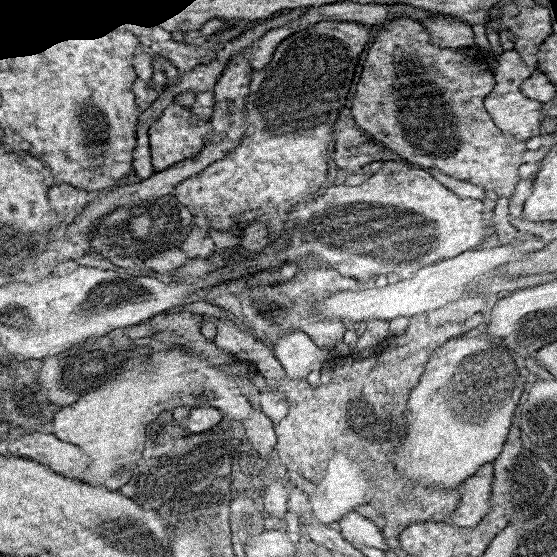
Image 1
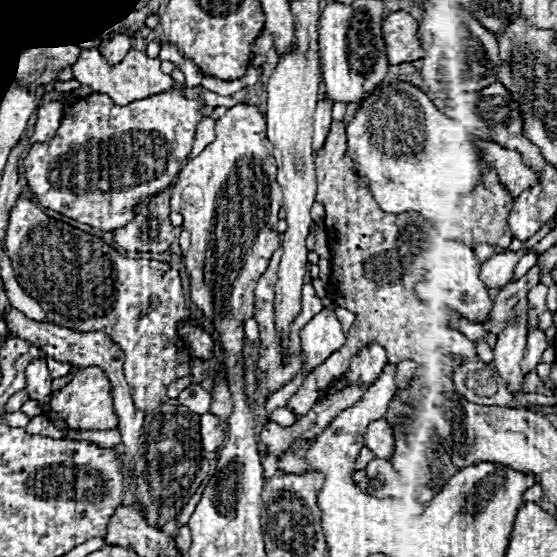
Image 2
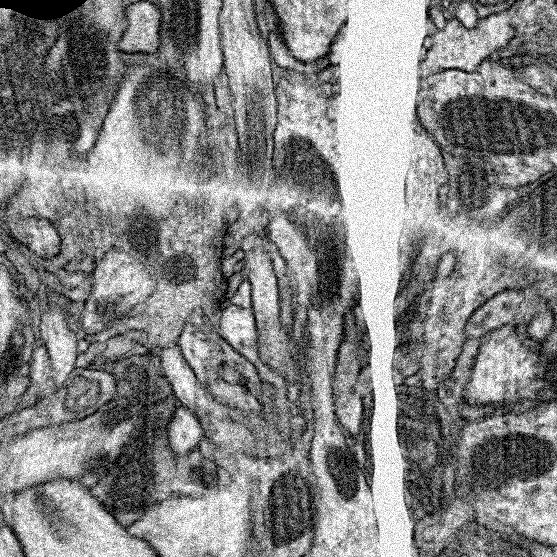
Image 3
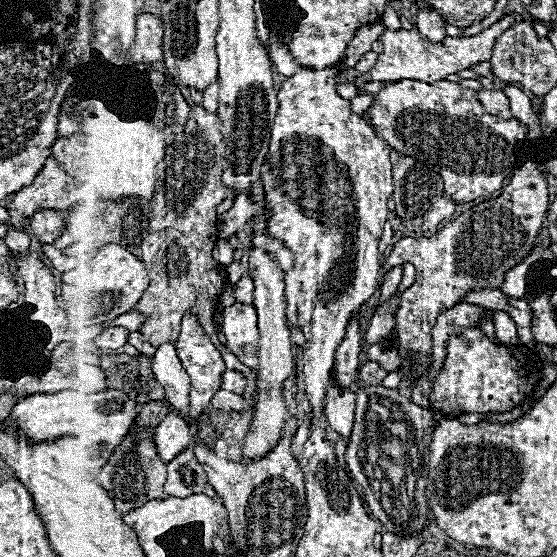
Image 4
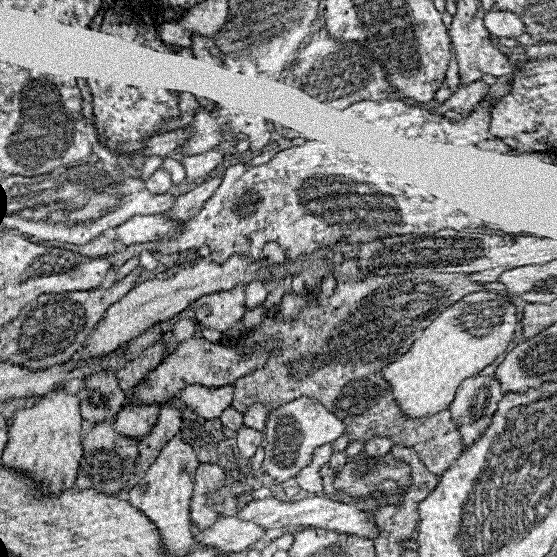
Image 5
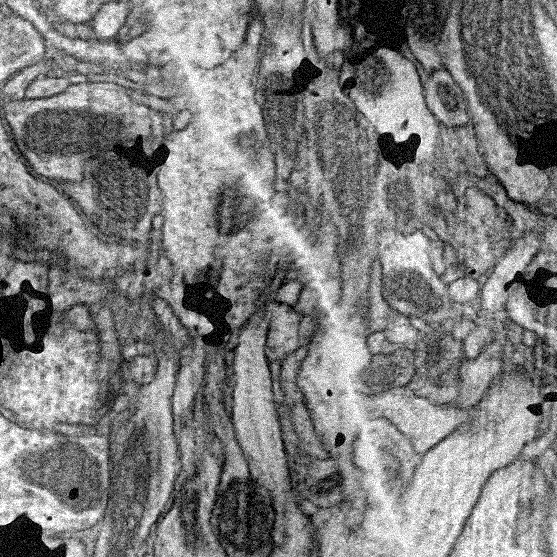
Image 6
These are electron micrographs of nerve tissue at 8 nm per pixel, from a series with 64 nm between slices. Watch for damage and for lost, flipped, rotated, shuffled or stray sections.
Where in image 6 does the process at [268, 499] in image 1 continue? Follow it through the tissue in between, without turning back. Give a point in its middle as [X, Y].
[398, 330]

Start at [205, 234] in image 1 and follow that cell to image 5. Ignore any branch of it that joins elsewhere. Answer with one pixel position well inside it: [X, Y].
[159, 182]

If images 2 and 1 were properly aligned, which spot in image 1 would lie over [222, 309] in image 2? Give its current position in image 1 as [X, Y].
[294, 239]

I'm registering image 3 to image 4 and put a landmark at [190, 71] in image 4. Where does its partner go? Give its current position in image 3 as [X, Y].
[195, 53]

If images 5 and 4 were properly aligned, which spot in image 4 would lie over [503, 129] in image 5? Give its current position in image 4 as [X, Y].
[318, 58]

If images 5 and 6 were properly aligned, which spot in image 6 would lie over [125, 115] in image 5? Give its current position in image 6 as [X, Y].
[71, 390]

